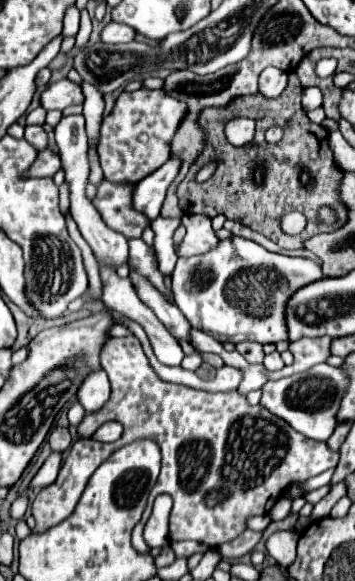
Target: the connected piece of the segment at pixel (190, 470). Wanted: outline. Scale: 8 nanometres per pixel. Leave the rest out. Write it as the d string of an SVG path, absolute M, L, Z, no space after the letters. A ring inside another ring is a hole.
M136 336L110 338L100 352L100 364L112 384L110 400L98 412L84 414L78 424L80 440L72 444L70 456L66 454L56 482L36 496L32 504L36 528L32 534L40 534L66 520L74 512L94 470L116 448L136 438L152 438L162 448L160 480L156 480L150 490L142 520L134 528L132 546L138 552L144 552L142 528L150 518L152 502L158 494L170 494L174 500L168 524L168 538L172 542L196 540L206 546L220 546L246 530L248 516L268 514L290 484L304 482L338 464L338 452L328 450L324 442L312 442L296 434L296 430L270 414L264 406L250 406L246 396L238 390L206 392L162 382L150 368ZM110 420L124 426L120 440L114 444L94 442L90 438L94 430Z

